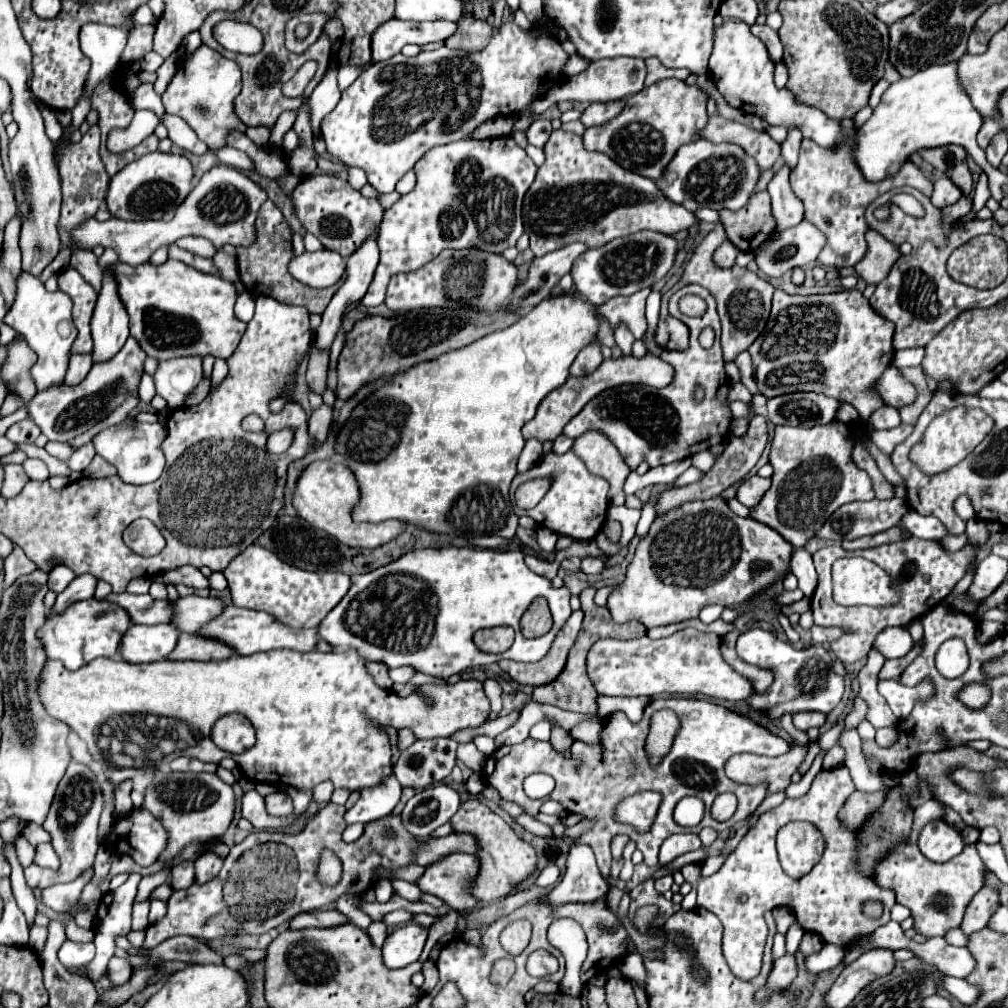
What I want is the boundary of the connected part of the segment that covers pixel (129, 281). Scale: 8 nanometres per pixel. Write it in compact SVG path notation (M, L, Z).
M169 259L159 267L143 263L135 269L117 263L117 279L121 285L121 301L131 319L131 337L157 361L185 355L229 359L245 333L247 325L233 313L237 291L217 275L207 275Z

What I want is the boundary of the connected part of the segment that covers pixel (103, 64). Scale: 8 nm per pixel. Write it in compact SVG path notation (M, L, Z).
M87 23L81 29L81 49L91 59L91 71L87 75L87 83L83 87L83 95L75 109L71 109L73 115L73 129L79 129L81 121L91 111L91 95L95 87L117 67L119 55L123 53L123 47L127 45L127 27L109 27L109 25L95 25Z

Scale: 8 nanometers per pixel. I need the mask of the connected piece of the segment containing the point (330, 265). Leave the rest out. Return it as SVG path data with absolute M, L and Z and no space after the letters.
M315 251L315 253L303 253L295 255L289 263L291 275L309 285L309 287L331 287L335 285L343 271L345 271L345 259L335 251Z

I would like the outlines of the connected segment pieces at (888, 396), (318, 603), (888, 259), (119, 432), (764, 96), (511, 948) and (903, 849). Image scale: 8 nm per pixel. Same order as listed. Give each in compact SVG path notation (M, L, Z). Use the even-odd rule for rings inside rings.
M893 365L875 383L875 389L881 393L885 405L891 407L899 407L901 403L911 403L915 399L915 389L909 383L905 383L905 379Z
M257 543L237 555L223 575L229 581L235 607L267 611L289 627L317 627L327 611L331 611L351 587L349 577L343 573L311 573L291 567Z
M867 231L867 245L867 255L855 265L855 271L861 279L865 279L865 283L877 285L889 275L901 253L897 245L893 245L877 231Z
M136 422L134 425L111 425L105 427L103 431L99 431L93 437L93 445L95 451L109 461L111 465L117 467L117 475L125 481L125 483L135 483L135 485L145 485L145 483L153 483L155 479L159 479L159 475L165 469L165 457L161 453L161 443L167 437L167 428L163 423L141 423Z
M725 21L719 27L715 27L713 33L713 53L709 59L709 75L713 77L713 83L717 85L719 93L725 97L725 101L731 107L741 109L743 113L753 113L767 121L769 125L783 125L787 129L797 127L803 137L813 139L821 147L833 147L839 139L839 121L829 119L823 111L817 107L799 103L795 95L783 87L775 87L773 83L773 67L767 49L763 47L761 39L755 39L755 35L749 31L749 25L743 21Z
M515 921L501 933L501 945L511 955L523 953L529 939L531 939L531 923L529 921Z
M901 845L887 855L875 869L875 881L881 887L891 887L897 901L911 909L915 929L925 937L943 937L951 929L959 929L965 909L973 895L985 885L987 867L977 855L975 845L967 845L955 859L947 863L931 863L921 855L917 845Z

